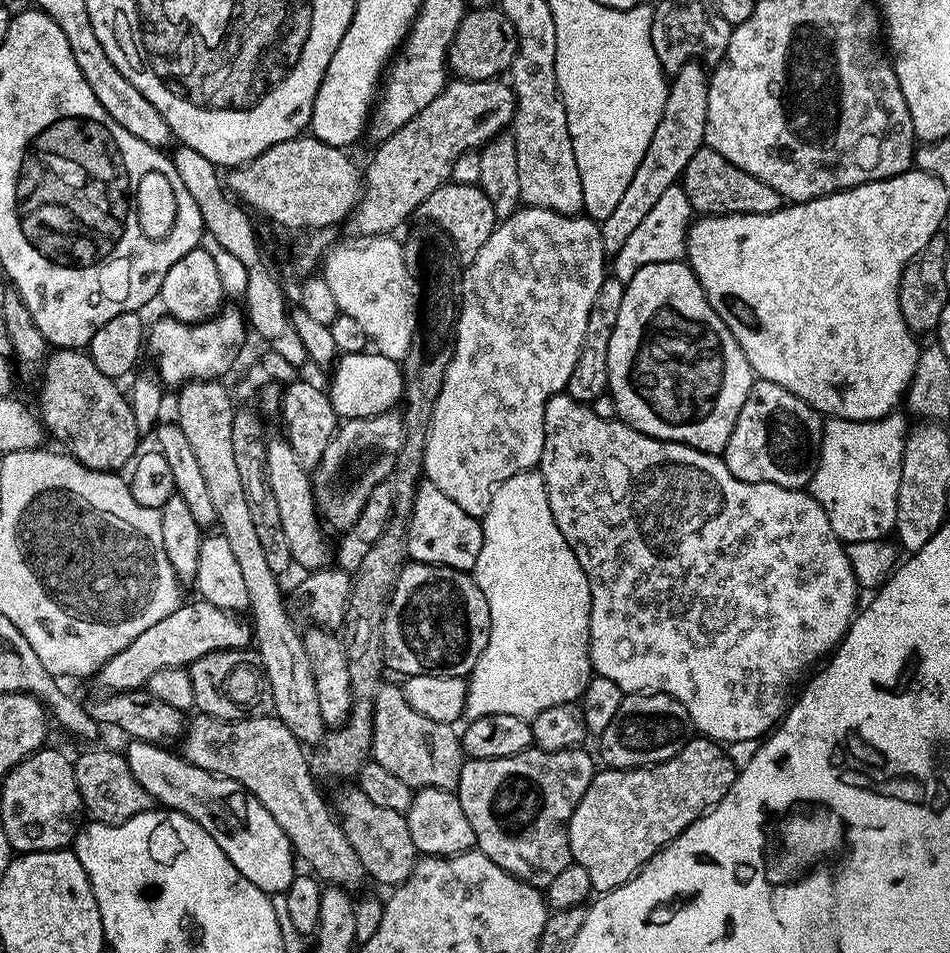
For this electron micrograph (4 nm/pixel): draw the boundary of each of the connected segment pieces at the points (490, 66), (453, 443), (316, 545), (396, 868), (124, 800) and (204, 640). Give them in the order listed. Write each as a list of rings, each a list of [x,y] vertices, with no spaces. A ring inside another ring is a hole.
[[[499,7],[468,10],[458,26],[458,34],[454,34],[454,42],[450,42],[448,66],[451,75],[462,80],[494,80],[511,69],[515,53],[516,31]]]
[[[521,206],[517,208],[511,216],[505,216],[497,223],[496,229],[490,234],[490,238],[486,238],[486,246],[482,246],[482,250],[478,250],[478,258],[474,258],[474,262],[470,262],[463,269],[462,275],[458,281],[458,315],[456,318],[456,327],[454,329],[452,357],[446,366],[442,390],[438,390],[438,402],[434,402],[434,418],[430,422],[430,434],[426,434],[424,476],[430,482],[434,482],[434,486],[438,486],[438,490],[442,490],[442,494],[446,494],[446,498],[451,498],[453,502],[458,502],[458,506],[462,506],[462,510],[466,510],[466,514],[470,514],[477,518],[483,518],[488,512],[488,507],[492,501],[492,495],[495,494],[499,484],[506,482],[506,478],[510,478],[514,474],[535,469],[537,465],[539,465],[540,459],[542,458],[542,450],[544,449],[544,411],[546,410],[546,402],[551,396],[561,395],[561,393],[567,389],[568,383],[570,382],[570,374],[574,374],[574,366],[578,362],[578,354],[582,350],[582,342],[586,338],[586,322],[590,322],[590,306],[594,306],[594,298],[598,298],[598,290],[602,290],[602,282],[606,278],[606,262],[604,266],[604,259],[606,259],[606,253],[602,246],[602,237],[600,237],[600,224],[597,223],[597,221],[589,220],[587,215],[584,214],[563,216],[554,210]]]
[[[269,439],[266,444],[266,475],[268,488],[274,494],[274,502],[278,502],[278,515],[282,518],[282,530],[286,534],[286,542],[290,542],[290,554],[297,565],[304,570],[319,570],[329,567],[332,552],[328,549],[328,540],[324,537],[325,529],[322,527],[321,517],[316,507],[316,497],[312,495],[312,481],[309,469],[300,465],[300,457],[295,448],[288,443],[287,439]]]
[[[344,786],[336,796],[335,811],[338,823],[344,829],[345,836],[358,854],[359,861],[367,875],[372,876],[380,884],[395,886],[404,884],[406,878],[414,870],[418,853],[414,846],[414,838],[410,838],[410,826],[405,813],[386,810],[386,806],[378,806],[358,786]]]
[[[84,752],[75,757],[76,781],[80,791],[80,799],[93,821],[102,824],[121,824],[153,807],[154,801],[142,786],[138,786],[138,778],[130,772],[130,766],[123,755],[116,752]]]
[[[199,598],[193,604],[181,603],[162,622],[154,622],[126,650],[114,654],[104,663],[98,673],[98,680],[109,684],[112,692],[134,692],[147,685],[150,674],[167,668],[188,668],[207,652],[230,652],[244,650],[253,643],[254,629],[247,619],[239,620],[235,611],[219,608]]]

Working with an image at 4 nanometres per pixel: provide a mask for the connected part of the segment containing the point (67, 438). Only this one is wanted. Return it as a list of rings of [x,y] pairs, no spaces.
[[[56,348],[43,361],[42,372],[43,368],[44,377],[40,380],[39,419],[51,435],[53,432],[65,444],[63,447],[79,464],[85,464],[95,472],[116,472],[128,459],[131,461],[137,455],[136,443],[142,440],[142,433],[136,429],[129,397],[125,393],[124,396],[120,393],[121,385],[117,381],[102,375],[87,351],[78,348]]]

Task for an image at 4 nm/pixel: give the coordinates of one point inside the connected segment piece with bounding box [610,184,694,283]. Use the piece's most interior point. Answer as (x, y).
(662, 236)

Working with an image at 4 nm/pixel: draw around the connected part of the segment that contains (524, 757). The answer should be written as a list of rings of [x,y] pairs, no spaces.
[[[533,746],[510,758],[465,759],[460,771],[460,783],[454,791],[462,802],[462,810],[466,810],[466,818],[470,818],[470,826],[474,826],[476,848],[484,852],[490,862],[535,888],[547,889],[554,877],[573,863],[568,823],[598,771],[597,765],[592,765],[591,754],[584,751],[583,747],[578,747],[547,752]]]

